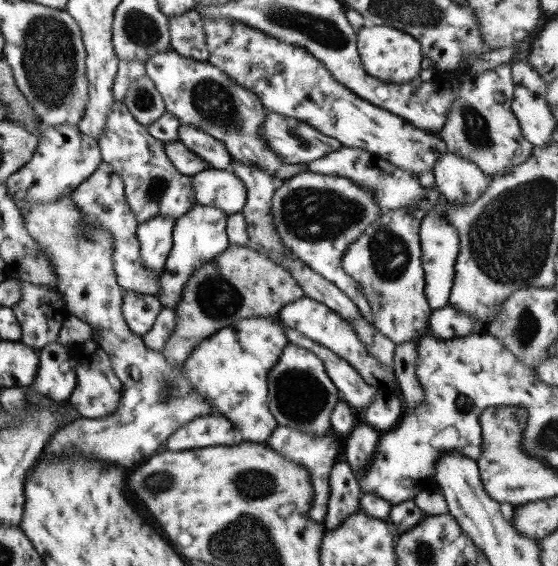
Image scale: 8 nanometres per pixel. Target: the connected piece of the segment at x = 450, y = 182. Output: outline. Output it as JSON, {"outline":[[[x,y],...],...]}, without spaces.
{"outline":[[[443,153],[433,165],[435,185],[449,204],[468,206],[489,187],[490,177],[479,166],[455,153]]]}

